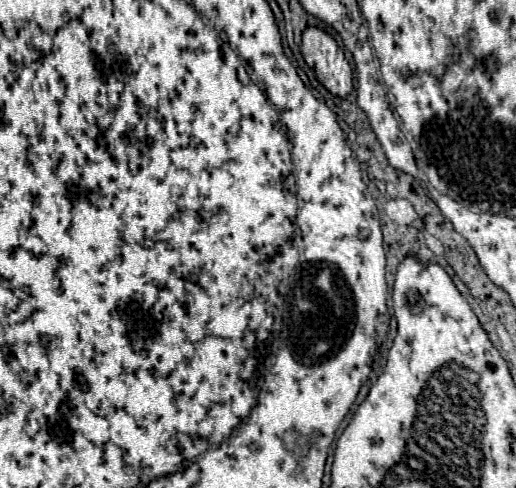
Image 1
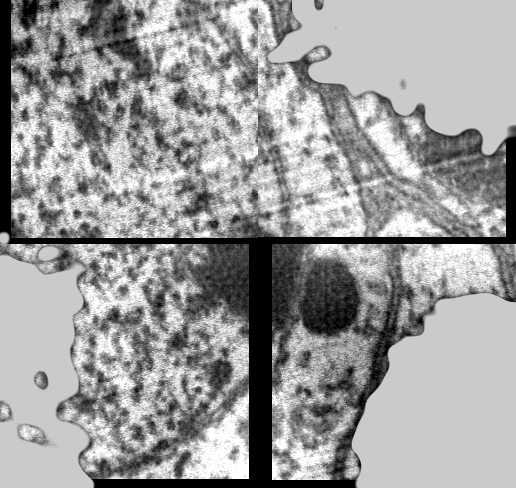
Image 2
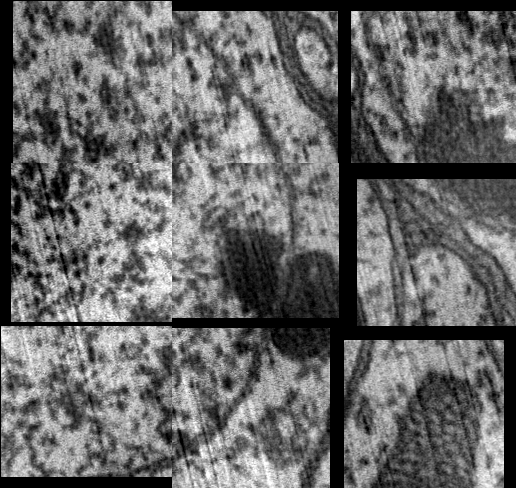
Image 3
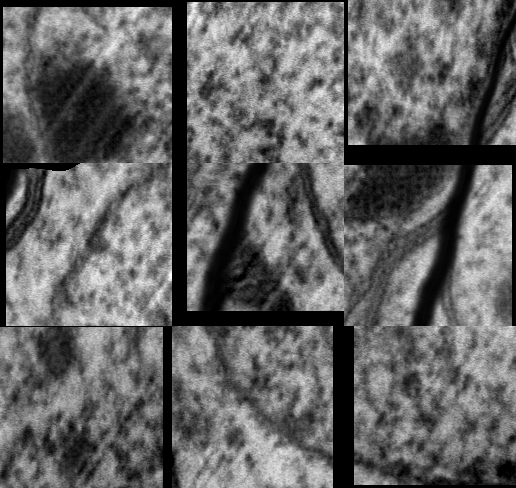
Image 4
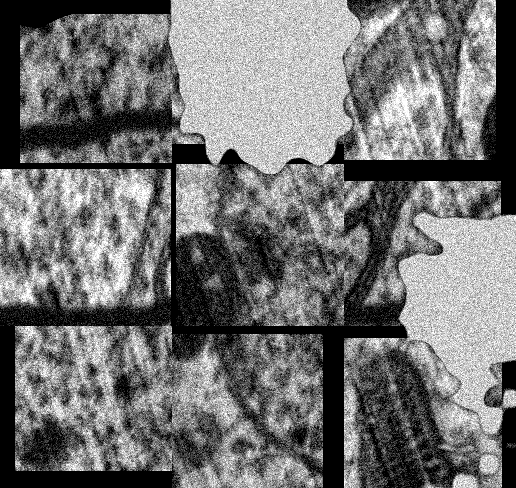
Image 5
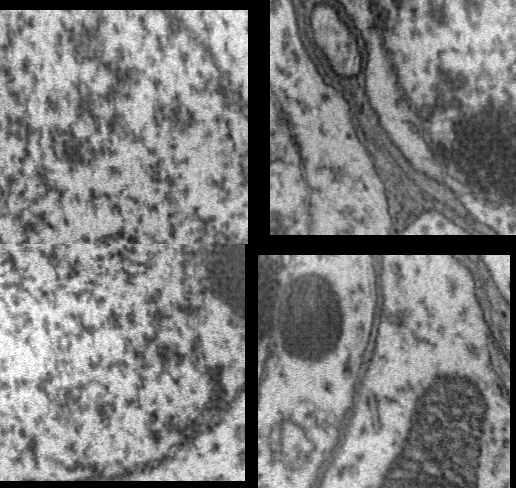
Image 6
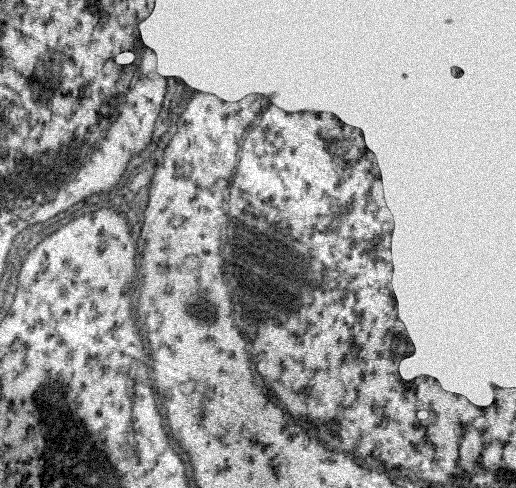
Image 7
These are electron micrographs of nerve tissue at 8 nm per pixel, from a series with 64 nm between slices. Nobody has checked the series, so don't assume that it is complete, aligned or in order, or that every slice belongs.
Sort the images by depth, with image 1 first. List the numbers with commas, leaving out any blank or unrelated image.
1, 5, 3, 6, 2, 4, 7

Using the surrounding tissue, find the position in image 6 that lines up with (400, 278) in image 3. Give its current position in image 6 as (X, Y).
(382, 273)

